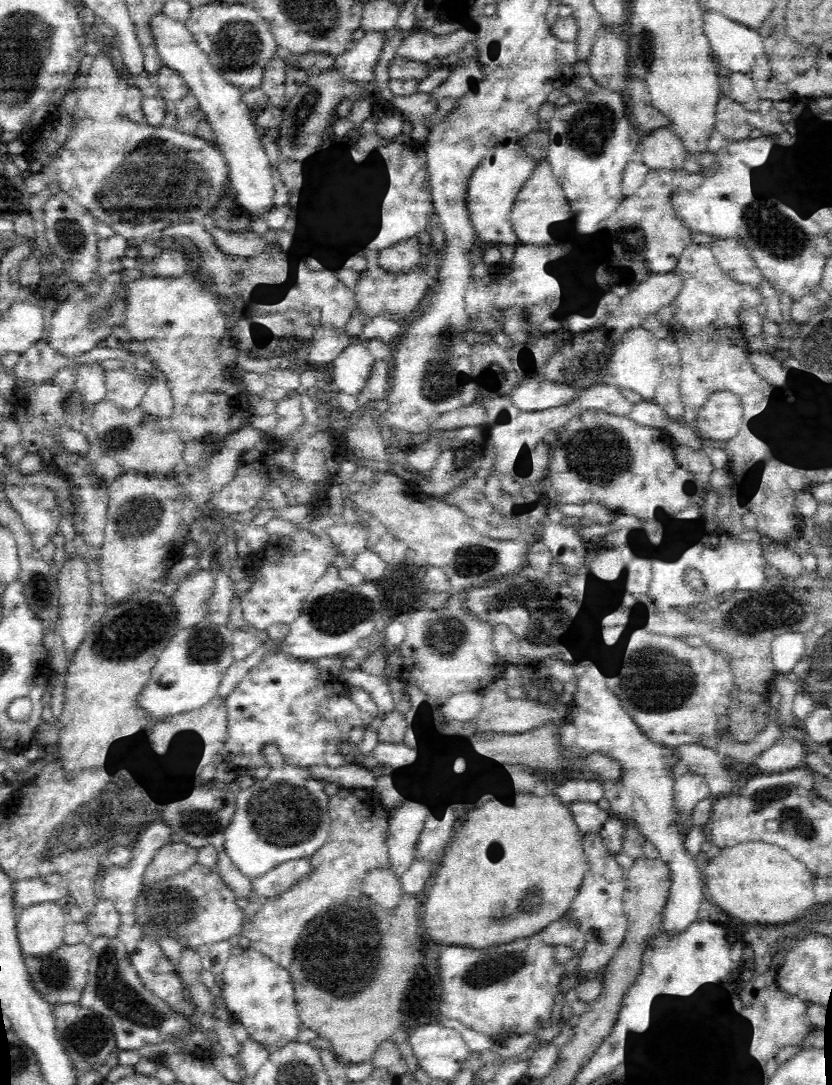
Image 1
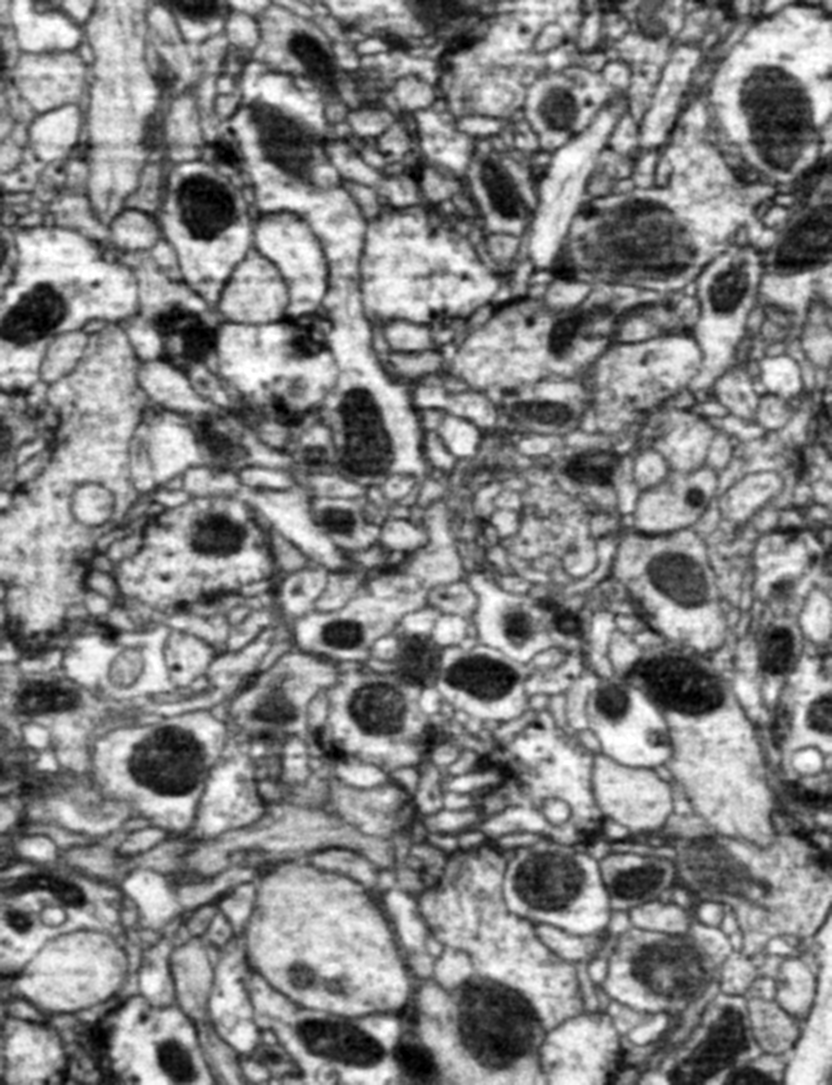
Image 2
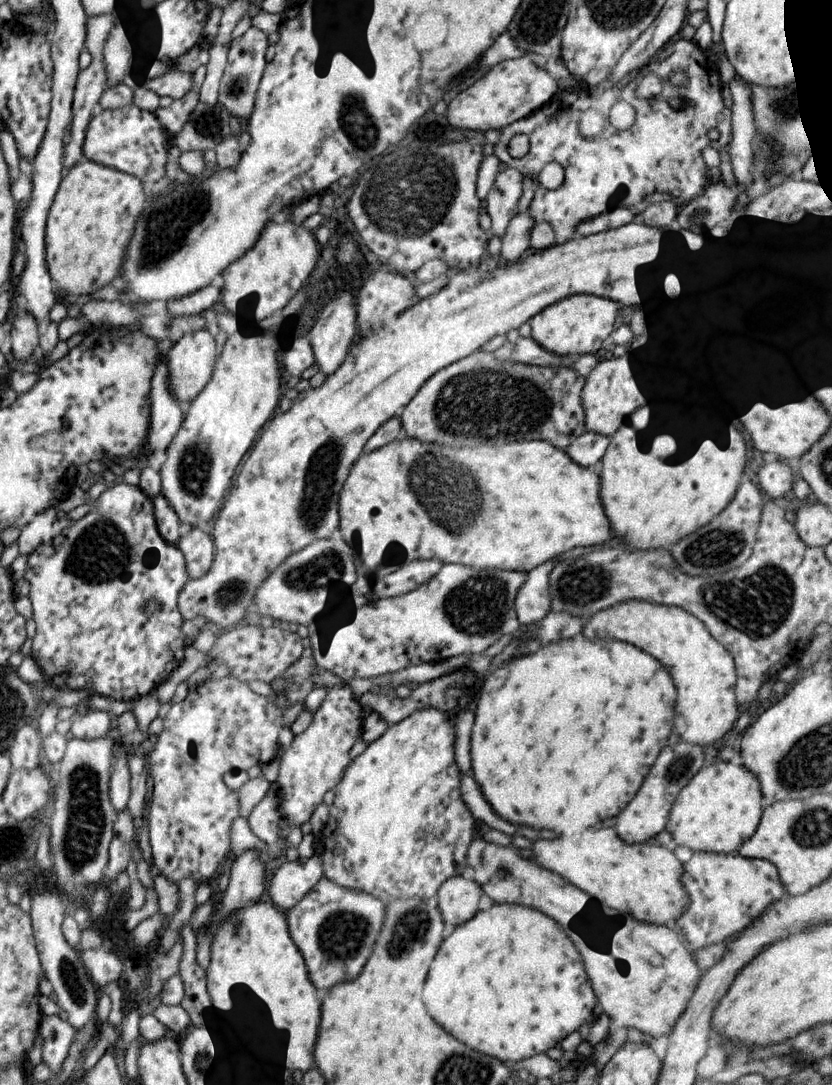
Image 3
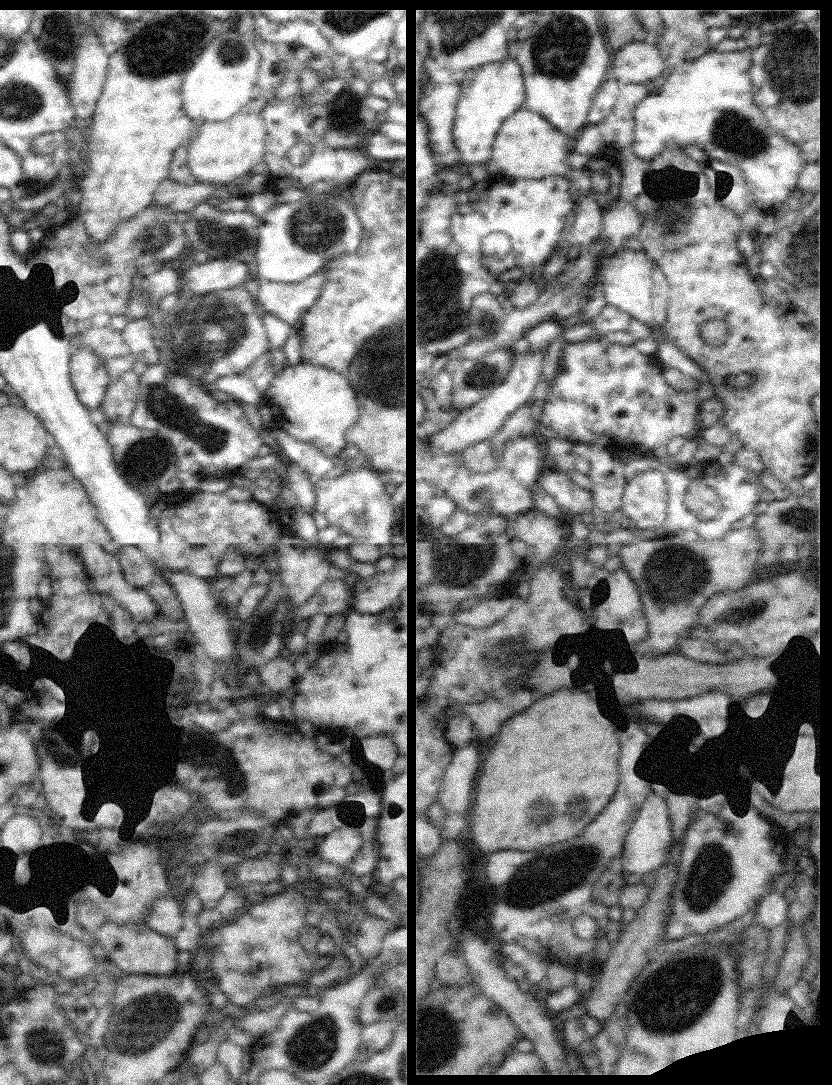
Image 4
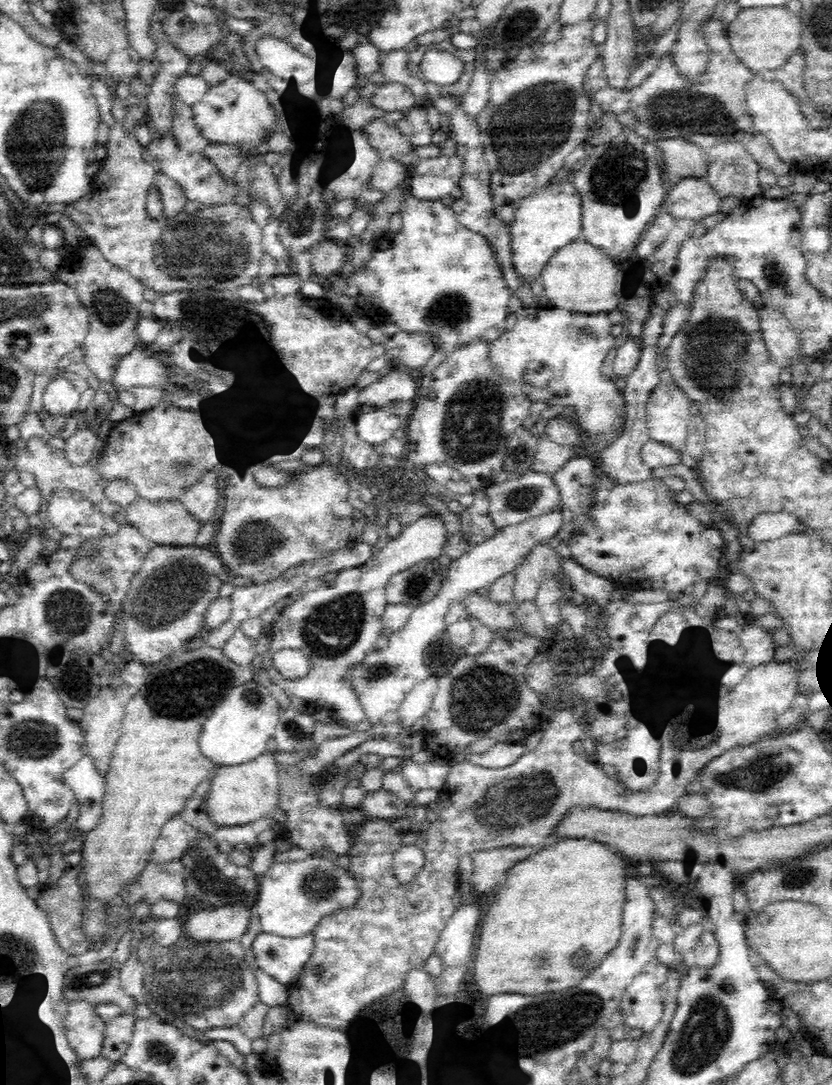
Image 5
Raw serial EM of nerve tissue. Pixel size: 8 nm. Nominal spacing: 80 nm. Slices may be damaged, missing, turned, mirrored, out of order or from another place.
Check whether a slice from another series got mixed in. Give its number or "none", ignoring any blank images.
3

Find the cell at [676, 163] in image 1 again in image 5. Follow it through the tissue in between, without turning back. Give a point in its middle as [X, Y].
[694, 198]

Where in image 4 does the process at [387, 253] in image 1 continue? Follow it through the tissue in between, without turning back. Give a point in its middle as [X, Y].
[374, 755]

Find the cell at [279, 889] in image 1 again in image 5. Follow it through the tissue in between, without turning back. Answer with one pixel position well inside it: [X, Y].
[285, 959]

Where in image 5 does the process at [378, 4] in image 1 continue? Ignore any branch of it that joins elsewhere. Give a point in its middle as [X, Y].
[392, 96]

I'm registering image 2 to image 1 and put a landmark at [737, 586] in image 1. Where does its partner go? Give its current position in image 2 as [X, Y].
[82, 674]

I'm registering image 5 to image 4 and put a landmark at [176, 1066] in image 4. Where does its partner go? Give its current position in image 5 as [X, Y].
[196, 637]

